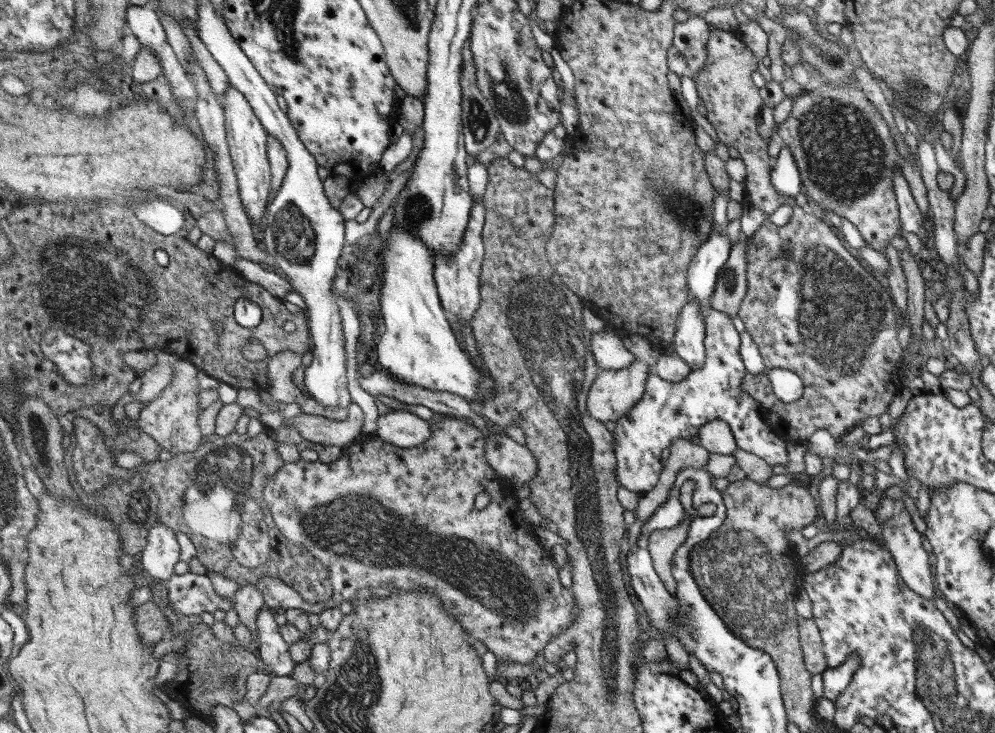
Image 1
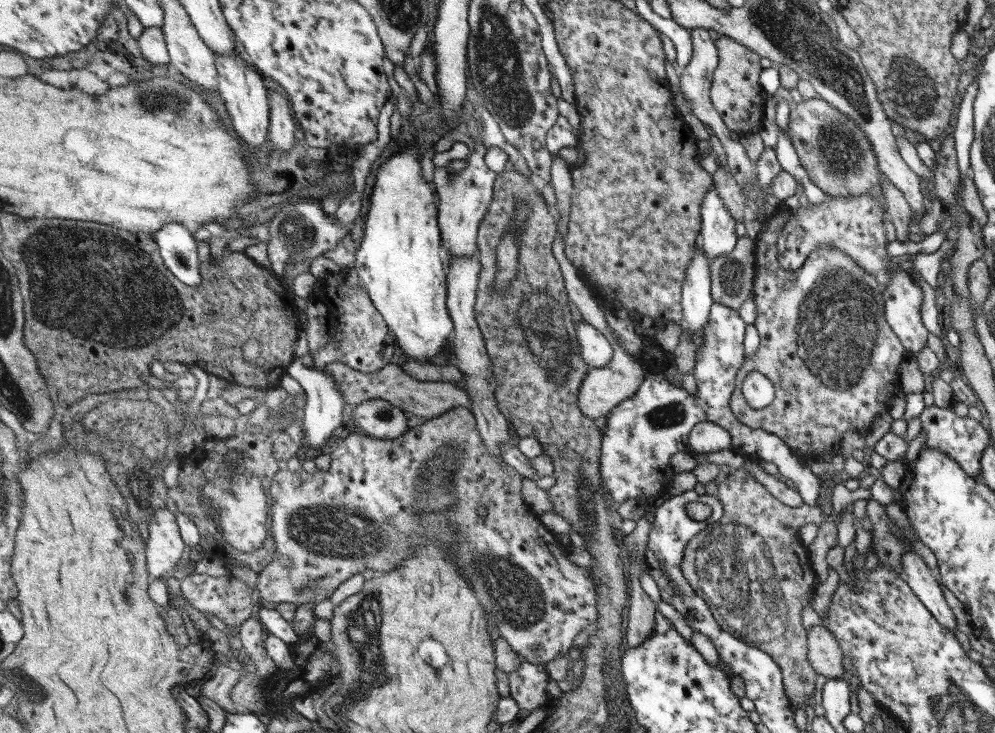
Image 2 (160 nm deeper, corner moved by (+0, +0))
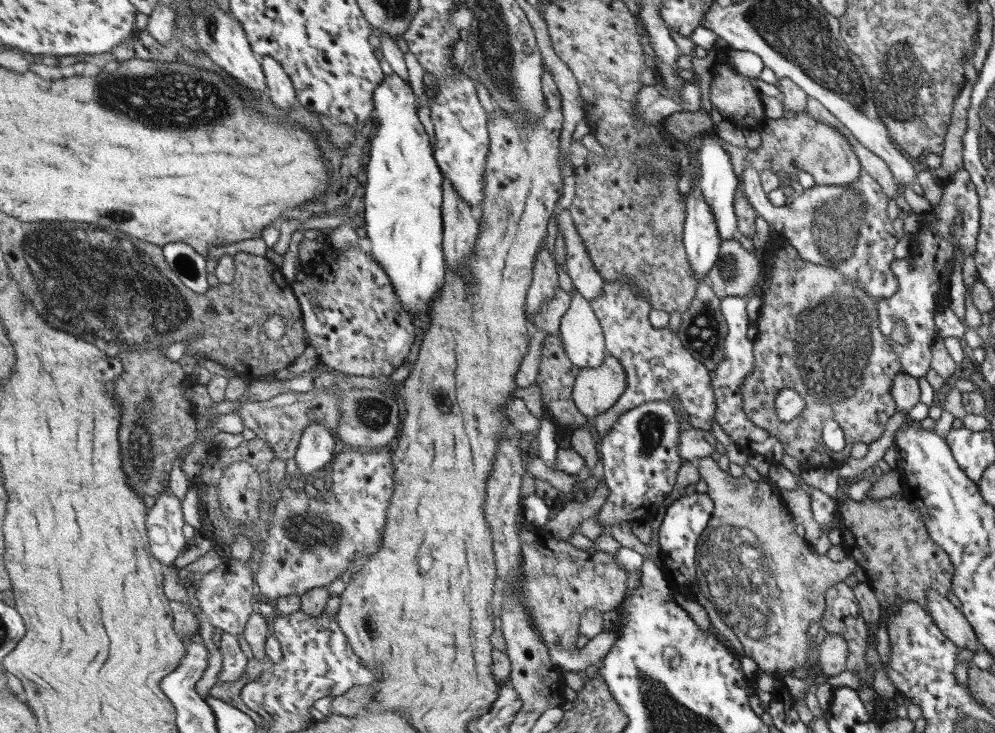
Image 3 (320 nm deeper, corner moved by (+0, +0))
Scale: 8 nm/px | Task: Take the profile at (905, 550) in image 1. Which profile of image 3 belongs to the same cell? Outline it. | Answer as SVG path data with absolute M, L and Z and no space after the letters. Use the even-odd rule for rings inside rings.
M927 591L926 612L932 622L957 648L975 651L977 639L974 630L966 622L960 610L954 608L948 600L935 591Z

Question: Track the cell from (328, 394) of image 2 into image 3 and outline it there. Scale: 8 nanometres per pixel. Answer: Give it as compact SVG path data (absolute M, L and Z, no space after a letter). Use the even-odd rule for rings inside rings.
M320 422L308 426L303 433L295 458L297 467L301 471L301 478L313 480L311 474L325 468L333 460L335 448L337 442L326 426Z

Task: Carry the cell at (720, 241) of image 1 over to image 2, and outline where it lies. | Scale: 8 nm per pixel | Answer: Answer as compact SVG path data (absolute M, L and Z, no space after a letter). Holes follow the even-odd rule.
M713 184L703 195L700 206L699 248L711 260L727 254L735 247L735 219L724 207Z

